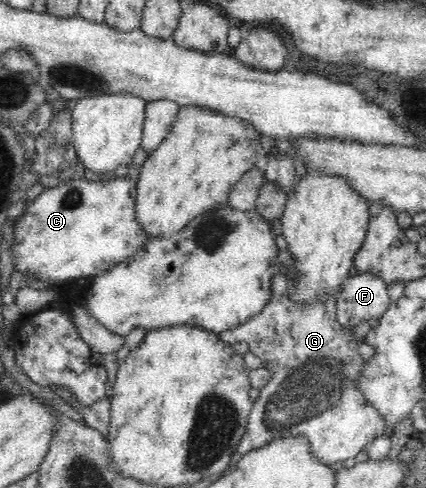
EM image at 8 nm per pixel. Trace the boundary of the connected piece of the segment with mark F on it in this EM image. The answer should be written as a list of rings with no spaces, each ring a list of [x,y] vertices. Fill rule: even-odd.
[[[375,274],[349,276],[336,294],[337,321],[355,327],[374,317],[380,319],[391,304],[388,291],[384,279]]]

